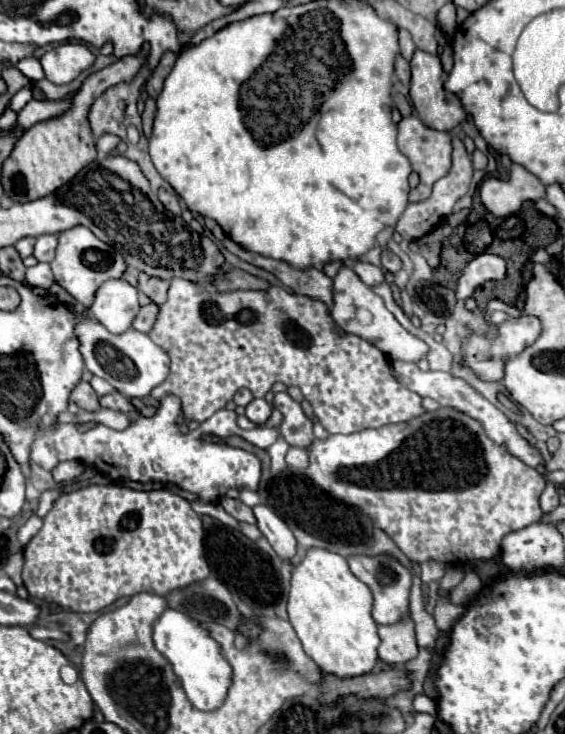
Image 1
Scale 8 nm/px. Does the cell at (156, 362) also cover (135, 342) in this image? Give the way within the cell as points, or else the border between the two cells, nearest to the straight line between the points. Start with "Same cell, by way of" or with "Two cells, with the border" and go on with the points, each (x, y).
Same cell, by way of (148, 349)

